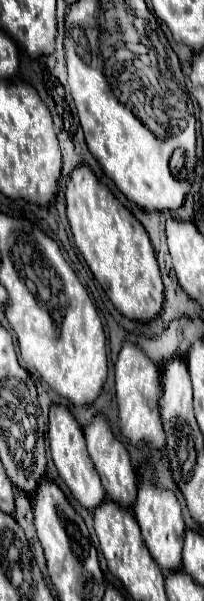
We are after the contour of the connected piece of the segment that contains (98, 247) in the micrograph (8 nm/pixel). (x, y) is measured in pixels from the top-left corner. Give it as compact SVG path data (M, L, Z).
M86 165L72 171L64 195L74 243L112 305L132 321L144 323L156 319L164 305L164 285L152 243L142 223L118 203L108 187L100 185Z

